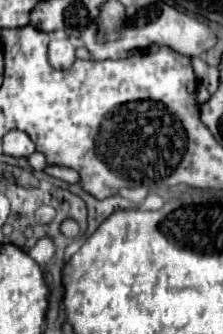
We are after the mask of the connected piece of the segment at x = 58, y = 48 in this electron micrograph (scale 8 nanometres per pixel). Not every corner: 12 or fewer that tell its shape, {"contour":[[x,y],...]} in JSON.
{"contour":[[53,37],[49,63],[69,69],[75,61],[75,47],[67,37]]}

